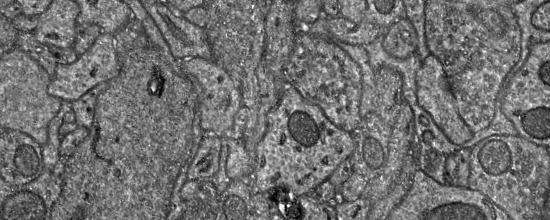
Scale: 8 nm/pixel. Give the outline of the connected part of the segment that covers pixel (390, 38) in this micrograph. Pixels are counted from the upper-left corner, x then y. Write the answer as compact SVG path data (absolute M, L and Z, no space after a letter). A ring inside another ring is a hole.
M401 17L386 29L382 40L384 49L398 59L415 54L418 46L416 29L406 17Z

